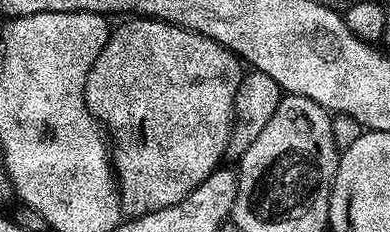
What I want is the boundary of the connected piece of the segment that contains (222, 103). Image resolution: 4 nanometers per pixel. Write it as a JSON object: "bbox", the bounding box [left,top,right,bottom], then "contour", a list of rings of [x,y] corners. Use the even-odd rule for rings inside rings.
{"bbox":[84,16,242,216],"contour":[[[139,16],[129,17],[121,22],[124,23],[117,30],[115,27],[109,33],[107,44],[100,47],[90,72],[84,77],[84,99],[88,105],[88,111],[96,117],[96,121],[100,123],[110,139],[110,166],[114,171],[115,185],[118,187],[121,211],[125,215],[135,216],[170,208],[170,204],[178,204],[190,192],[194,192],[194,188],[198,188],[198,184],[202,184],[206,176],[210,176],[221,165],[220,156],[222,158],[225,155],[228,147],[228,133],[232,129],[232,108],[242,77],[242,69],[240,70],[242,62],[232,51],[219,46],[214,40],[193,30],[171,26],[169,22],[159,22],[156,18]]]}

